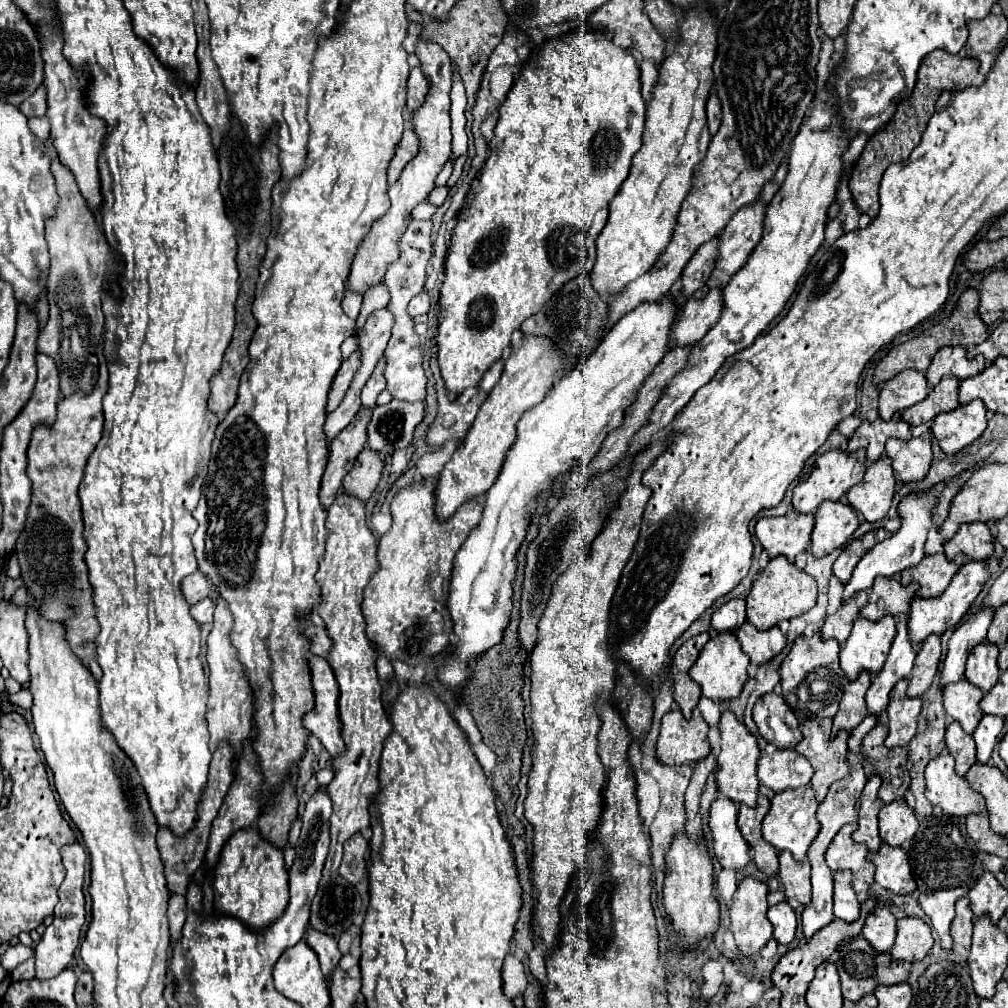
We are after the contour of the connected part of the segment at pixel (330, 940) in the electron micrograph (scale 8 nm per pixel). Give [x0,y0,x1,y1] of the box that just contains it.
[306,928,342,978]

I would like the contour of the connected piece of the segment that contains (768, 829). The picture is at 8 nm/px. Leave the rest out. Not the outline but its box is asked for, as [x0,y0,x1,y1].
[762,786,820,862]

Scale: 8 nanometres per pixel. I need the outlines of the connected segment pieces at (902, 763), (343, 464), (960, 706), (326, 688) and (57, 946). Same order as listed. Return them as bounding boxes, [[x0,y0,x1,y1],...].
[[862,724,910,804],[320,406,374,508],[944,678,984,734],[304,658,344,758],[36,844,86,980]]

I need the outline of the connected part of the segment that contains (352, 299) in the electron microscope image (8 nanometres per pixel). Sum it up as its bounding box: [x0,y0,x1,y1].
[342,292,363,318]

